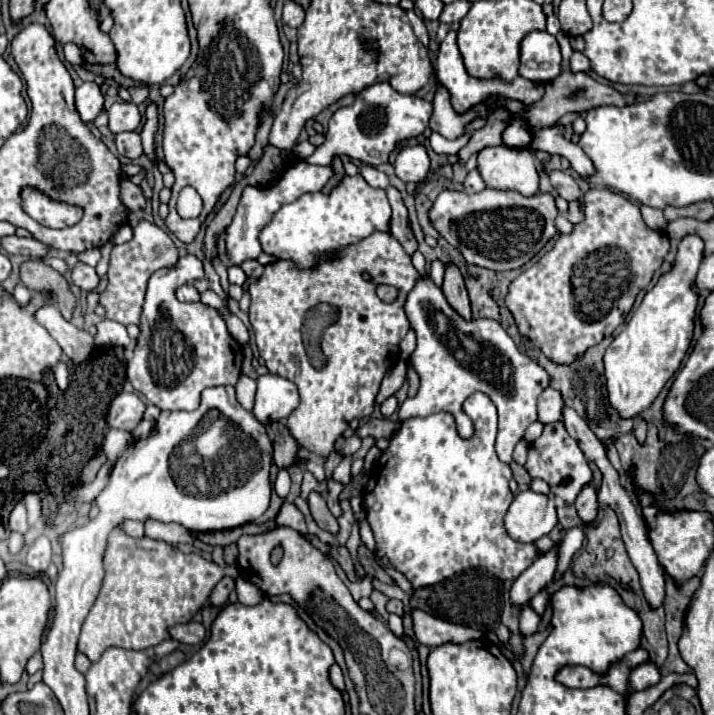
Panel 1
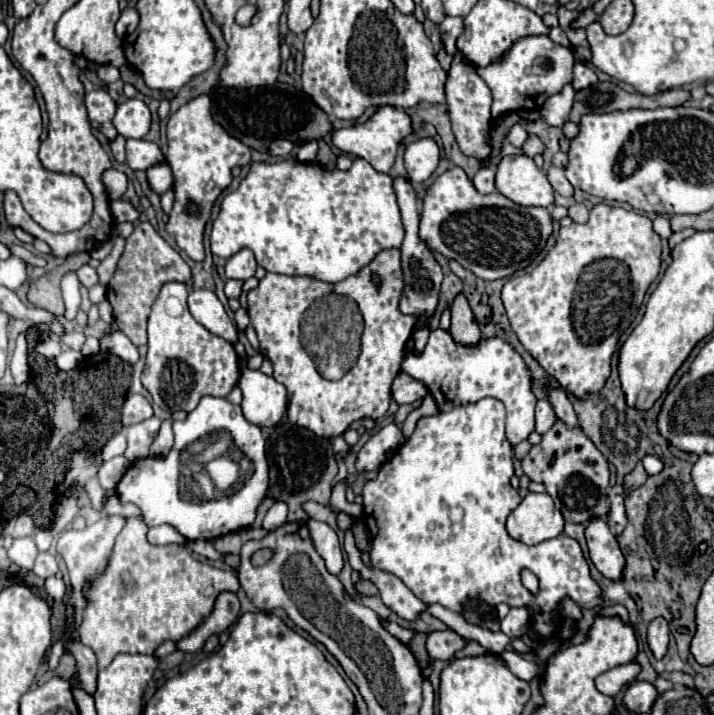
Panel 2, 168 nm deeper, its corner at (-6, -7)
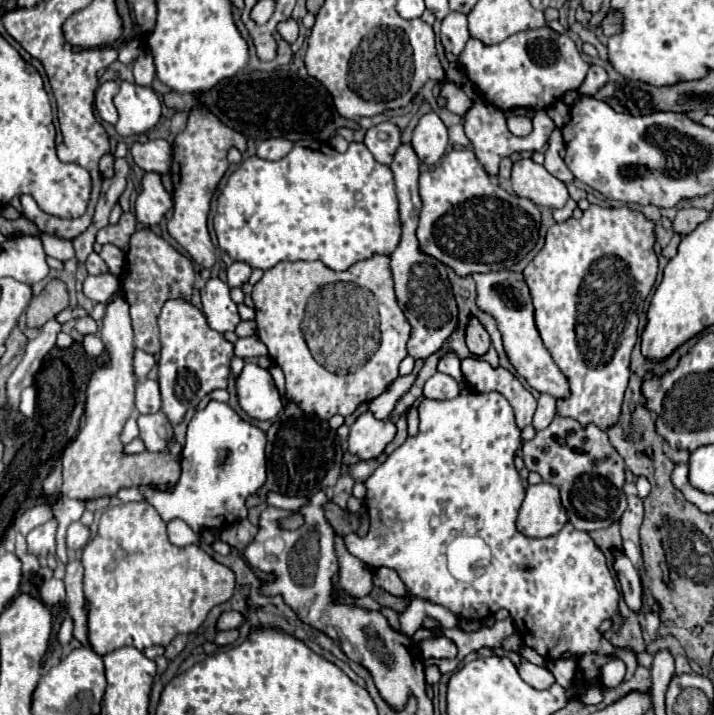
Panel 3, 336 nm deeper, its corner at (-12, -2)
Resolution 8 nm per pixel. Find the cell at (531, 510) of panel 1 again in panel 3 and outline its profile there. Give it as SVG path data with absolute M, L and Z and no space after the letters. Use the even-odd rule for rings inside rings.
M540 482L526 488L526 498L518 516L518 530L530 538L546 538L562 530L568 522L566 510L560 504L556 486Z

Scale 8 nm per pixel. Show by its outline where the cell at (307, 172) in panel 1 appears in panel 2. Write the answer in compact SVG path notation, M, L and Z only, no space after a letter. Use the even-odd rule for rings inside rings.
M244 247L242 251L234 253L228 261L226 261L226 277L228 279L240 279L240 281L246 281L250 277L254 277L256 273L256 259L254 259L254 253Z

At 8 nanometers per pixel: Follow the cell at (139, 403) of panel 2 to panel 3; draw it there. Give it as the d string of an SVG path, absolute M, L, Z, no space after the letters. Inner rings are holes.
M144 380L136 386L136 410L140 414L152 414L158 412L162 406L160 402L160 390L156 380Z

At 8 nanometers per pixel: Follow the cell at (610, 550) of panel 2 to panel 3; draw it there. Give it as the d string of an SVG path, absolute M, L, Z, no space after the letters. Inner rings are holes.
M614 550L614 558L616 558L614 570L616 570L620 586L622 586L624 602L628 604L628 608L632 612L638 614L642 610L642 586L640 586L640 578L638 578L632 562L626 558L624 552Z

